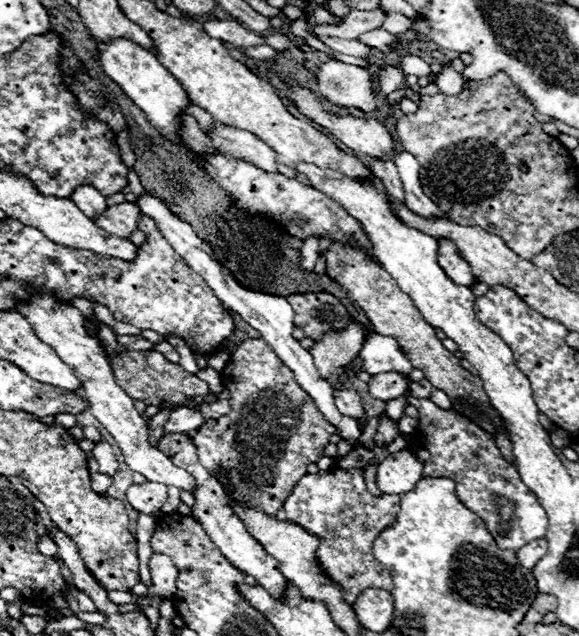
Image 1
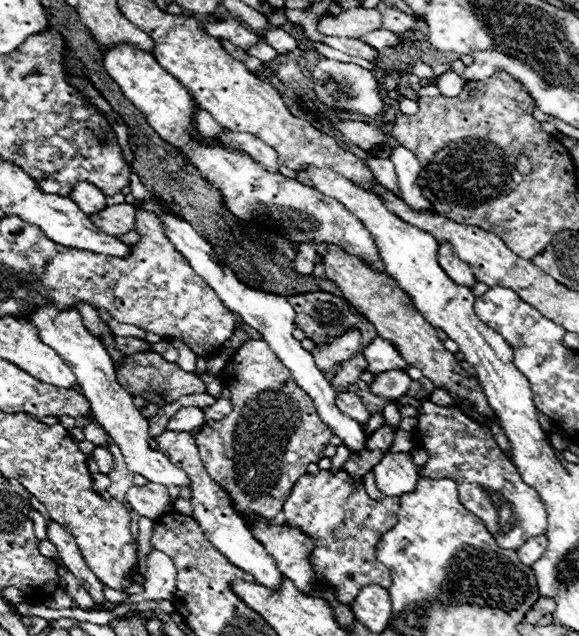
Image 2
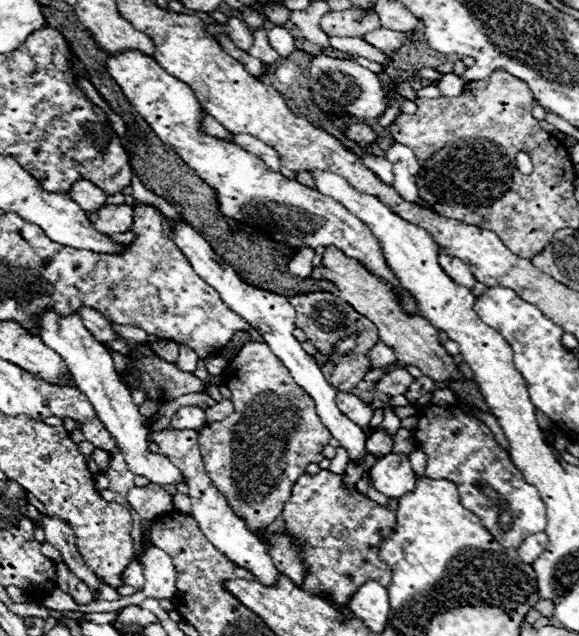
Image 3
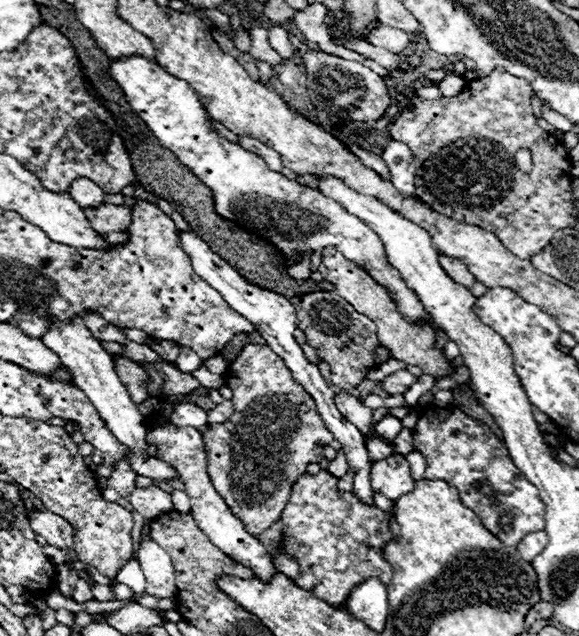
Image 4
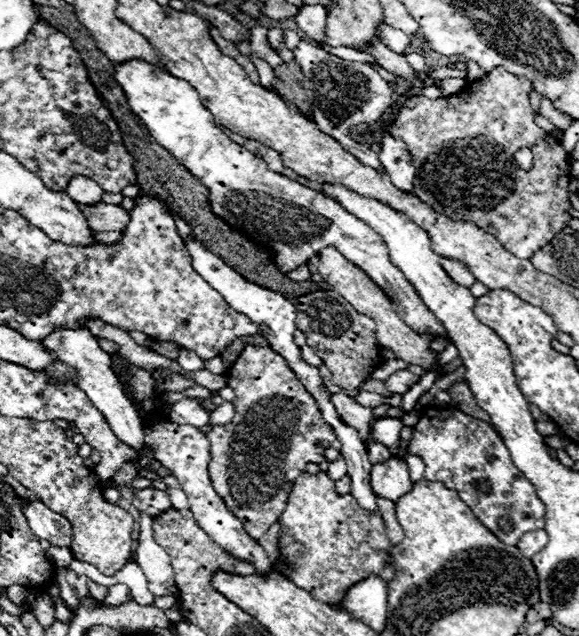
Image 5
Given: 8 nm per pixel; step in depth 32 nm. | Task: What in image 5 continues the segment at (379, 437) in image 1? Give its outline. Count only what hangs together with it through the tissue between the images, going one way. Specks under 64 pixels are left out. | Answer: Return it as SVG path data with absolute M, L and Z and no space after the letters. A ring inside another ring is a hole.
M368 442L366 448L368 448L368 458L370 458L372 464L386 462L386 460L392 456L384 446L380 446L380 444L376 444L376 442Z

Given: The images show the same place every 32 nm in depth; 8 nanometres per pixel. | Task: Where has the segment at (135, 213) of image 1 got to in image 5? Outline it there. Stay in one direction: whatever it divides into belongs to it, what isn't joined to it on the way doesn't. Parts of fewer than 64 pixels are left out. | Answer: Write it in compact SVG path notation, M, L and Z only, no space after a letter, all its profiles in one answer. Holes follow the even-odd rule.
M78 204L82 210L86 222L94 232L108 232L108 230L122 230L126 228L130 220L130 212L126 212L122 206L112 206L112 204Z

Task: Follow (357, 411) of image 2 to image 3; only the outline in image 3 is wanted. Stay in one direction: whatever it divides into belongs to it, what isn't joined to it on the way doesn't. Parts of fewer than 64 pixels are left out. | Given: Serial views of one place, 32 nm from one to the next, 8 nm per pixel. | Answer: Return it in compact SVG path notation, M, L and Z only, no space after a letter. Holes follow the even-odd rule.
M338 392L336 394L336 406L338 410L356 422L364 432L370 430L370 420L372 420L372 408L368 408L358 396L348 394L348 392Z

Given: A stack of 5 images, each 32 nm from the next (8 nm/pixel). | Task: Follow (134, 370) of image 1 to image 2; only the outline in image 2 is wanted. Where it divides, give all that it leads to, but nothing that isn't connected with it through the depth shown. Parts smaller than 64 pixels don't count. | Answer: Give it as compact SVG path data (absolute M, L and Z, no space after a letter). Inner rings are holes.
M134 352L130 356L124 356L124 366L118 368L116 372L118 372L120 384L130 394L142 394L144 400L154 402L158 406L174 402L174 400L178 400L180 396L186 396L186 394L204 394L206 392L206 384L196 374L180 370L176 364L166 362L156 352Z

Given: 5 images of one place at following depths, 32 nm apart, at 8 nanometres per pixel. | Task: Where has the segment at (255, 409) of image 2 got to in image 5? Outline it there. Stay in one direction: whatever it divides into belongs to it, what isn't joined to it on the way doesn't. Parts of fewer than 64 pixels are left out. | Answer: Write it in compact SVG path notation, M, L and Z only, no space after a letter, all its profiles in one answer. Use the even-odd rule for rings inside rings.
M246 346L234 366L228 370L226 380L236 394L232 402L236 414L230 424L212 426L212 430L206 434L210 440L212 458L210 478L214 488L238 492L238 500L242 500L242 514L248 514L248 536L258 540L272 524L278 522L278 516L286 506L294 480L304 472L308 462L320 464L324 460L324 450L330 448L330 444L336 440L336 434L322 420L322 412L316 404L316 398L296 378L288 362L268 346Z

